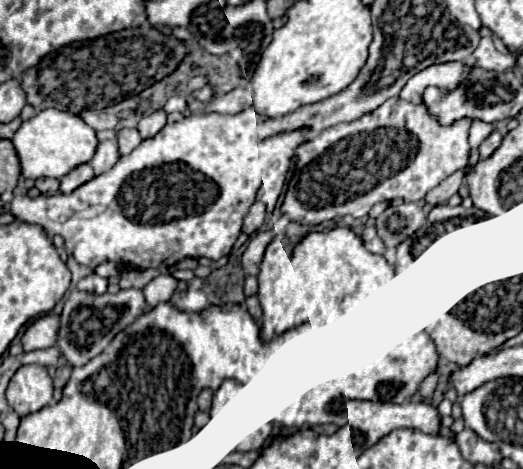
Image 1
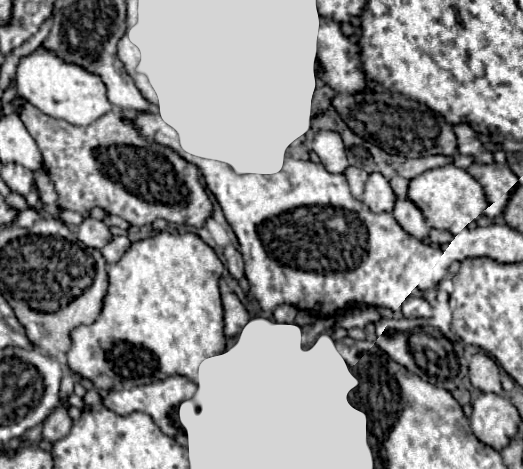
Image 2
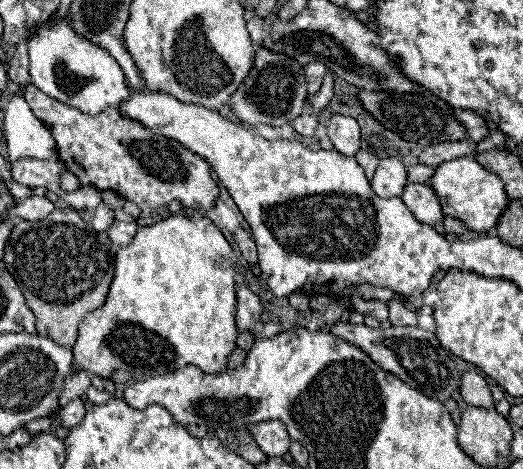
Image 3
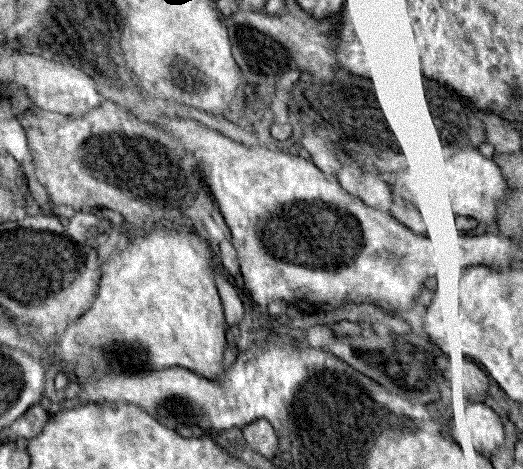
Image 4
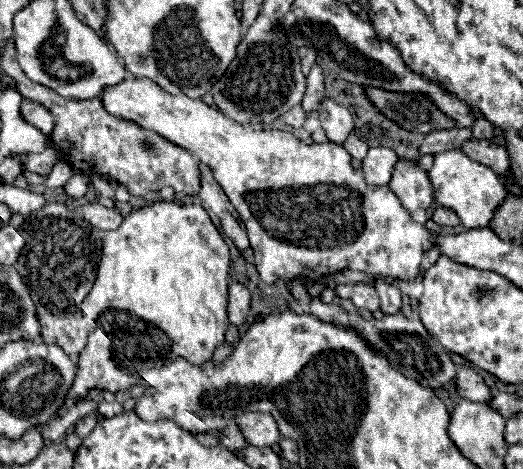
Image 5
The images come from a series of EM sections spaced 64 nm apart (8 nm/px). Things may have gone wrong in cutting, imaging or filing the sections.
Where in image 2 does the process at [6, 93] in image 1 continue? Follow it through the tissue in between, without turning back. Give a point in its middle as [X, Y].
[468, 142]

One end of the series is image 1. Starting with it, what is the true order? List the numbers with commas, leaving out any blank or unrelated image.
1, 4, 2, 3, 5

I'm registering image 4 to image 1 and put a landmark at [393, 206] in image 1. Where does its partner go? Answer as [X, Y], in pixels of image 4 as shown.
[100, 216]

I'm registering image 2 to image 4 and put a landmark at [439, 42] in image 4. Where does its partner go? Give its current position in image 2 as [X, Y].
[411, 56]

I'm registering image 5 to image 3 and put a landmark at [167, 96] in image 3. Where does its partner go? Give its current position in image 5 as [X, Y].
[158, 87]

